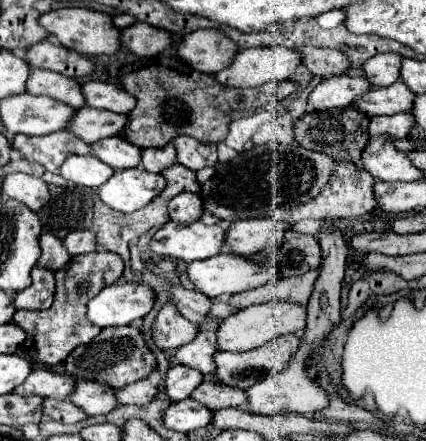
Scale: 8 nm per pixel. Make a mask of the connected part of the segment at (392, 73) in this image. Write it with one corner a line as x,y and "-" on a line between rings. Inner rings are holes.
376,54
362,64
362,74
372,86
390,86
400,76
400,58
398,54

